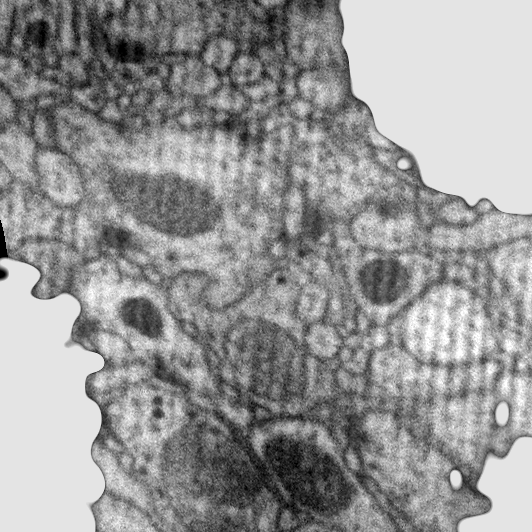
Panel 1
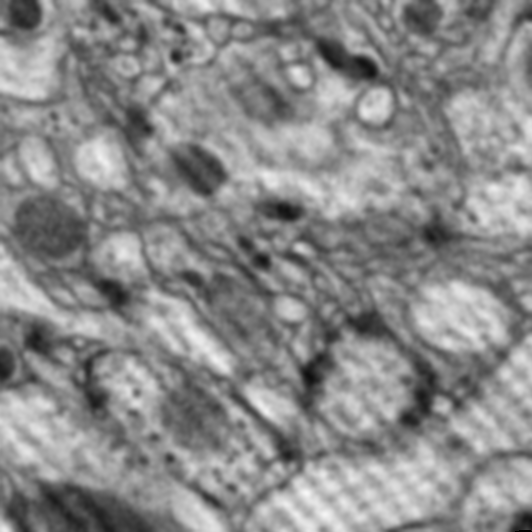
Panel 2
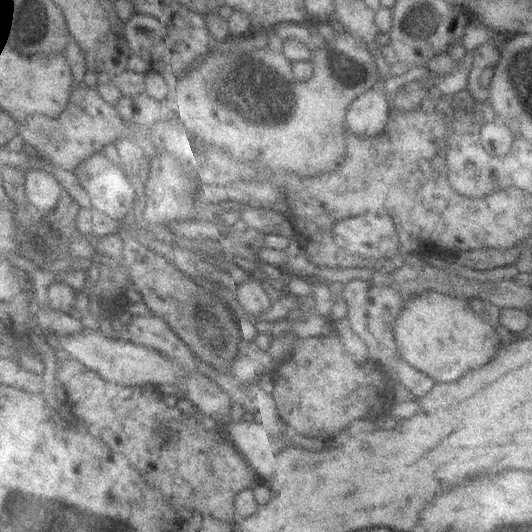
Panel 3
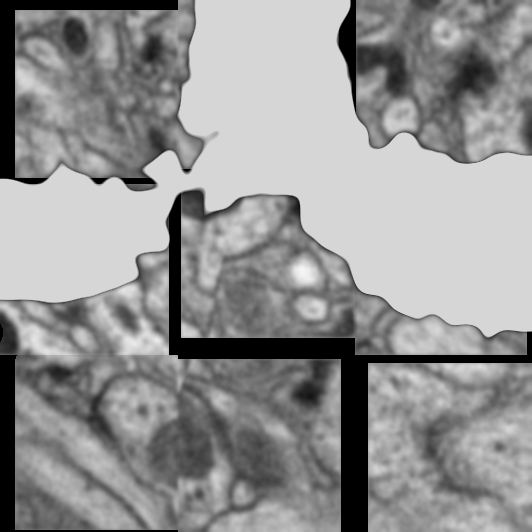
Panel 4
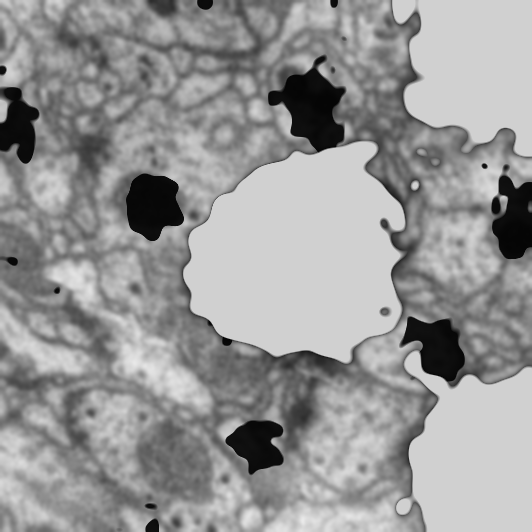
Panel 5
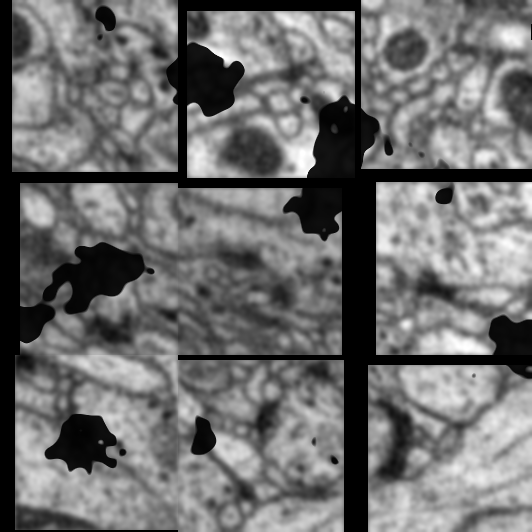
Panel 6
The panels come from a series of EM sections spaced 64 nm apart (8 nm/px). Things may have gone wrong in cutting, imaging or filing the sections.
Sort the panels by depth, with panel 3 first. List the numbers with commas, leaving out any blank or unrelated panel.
3, 6, 2, 5, 4, 1

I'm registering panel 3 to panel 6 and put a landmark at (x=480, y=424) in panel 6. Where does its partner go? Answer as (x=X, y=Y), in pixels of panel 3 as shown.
(x=467, y=382)

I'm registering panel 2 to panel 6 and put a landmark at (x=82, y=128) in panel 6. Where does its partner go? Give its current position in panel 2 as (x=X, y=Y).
(x=95, y=102)

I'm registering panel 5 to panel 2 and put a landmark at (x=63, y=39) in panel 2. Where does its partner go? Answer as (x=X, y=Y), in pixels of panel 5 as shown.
(x=26, y=65)

